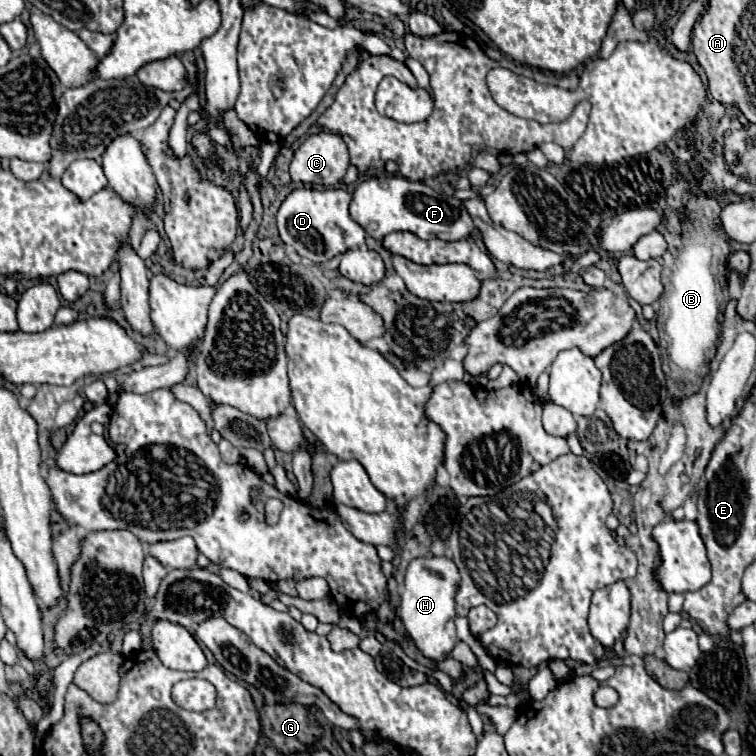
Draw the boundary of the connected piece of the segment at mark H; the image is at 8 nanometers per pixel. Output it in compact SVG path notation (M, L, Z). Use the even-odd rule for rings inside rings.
M426 556L426 558L416 558L410 562L408 572L406 572L406 590L400 600L398 616L414 640L416 648L430 660L444 660L450 656L452 648L458 642L456 636L456 626L454 626L454 592L458 588L458 568L452 560L448 558L436 558L436 556Z

